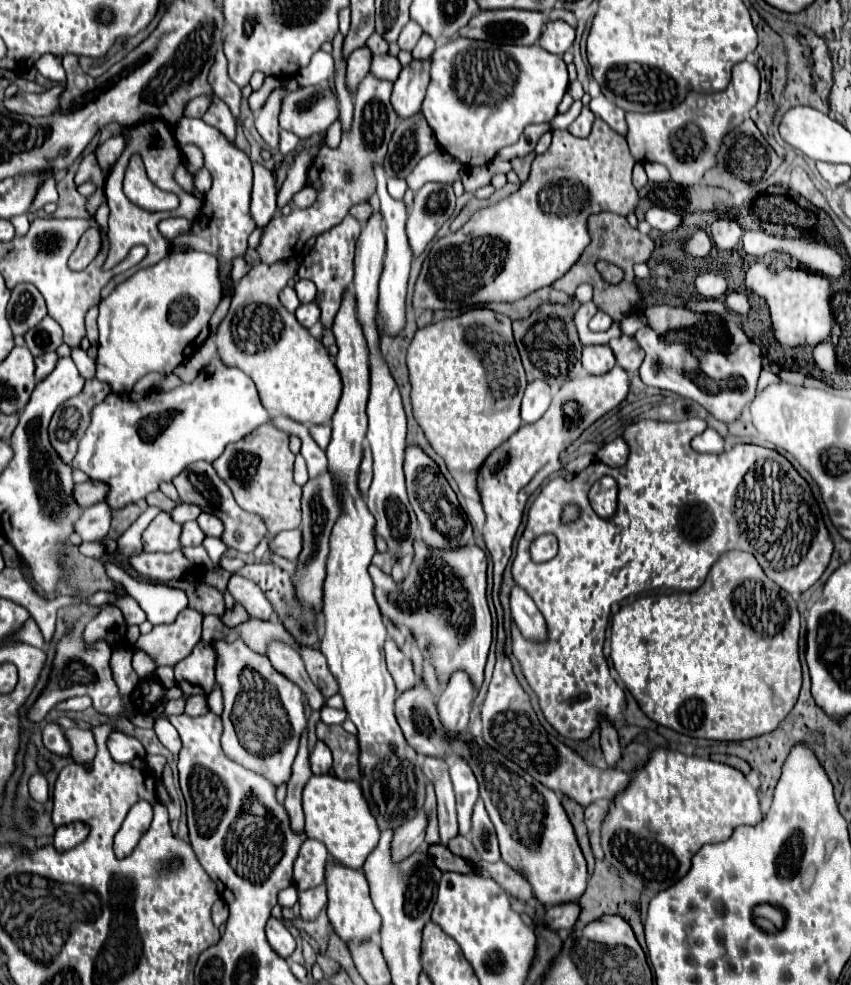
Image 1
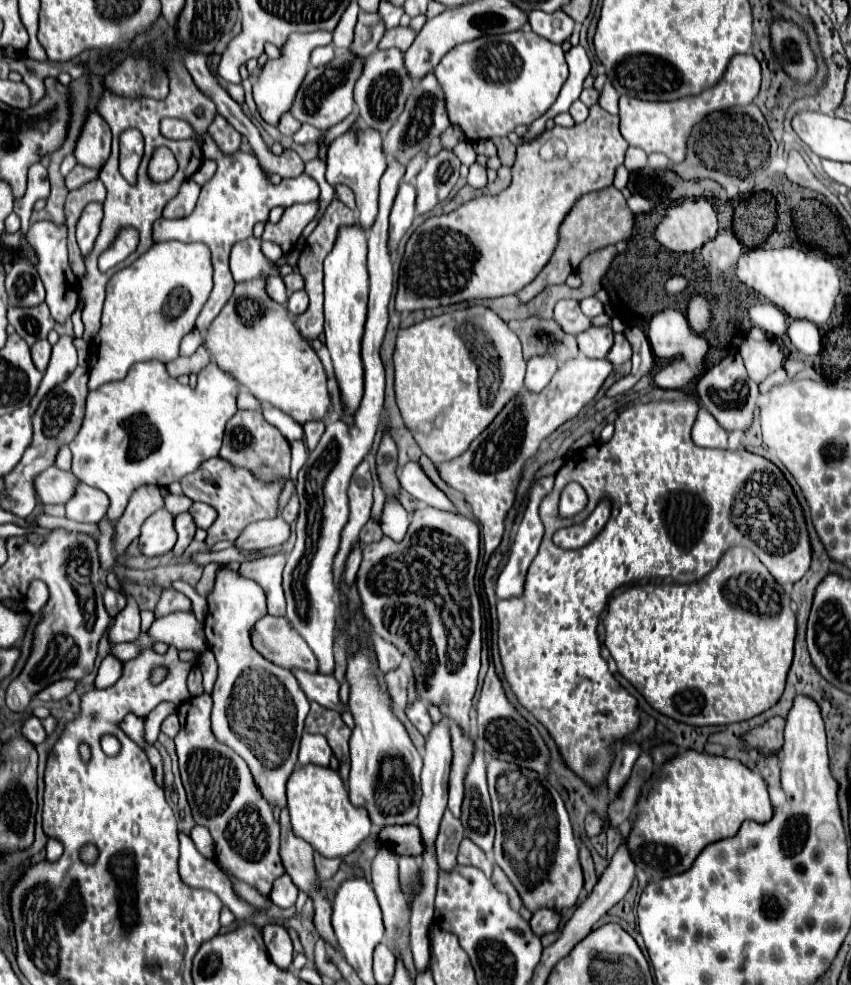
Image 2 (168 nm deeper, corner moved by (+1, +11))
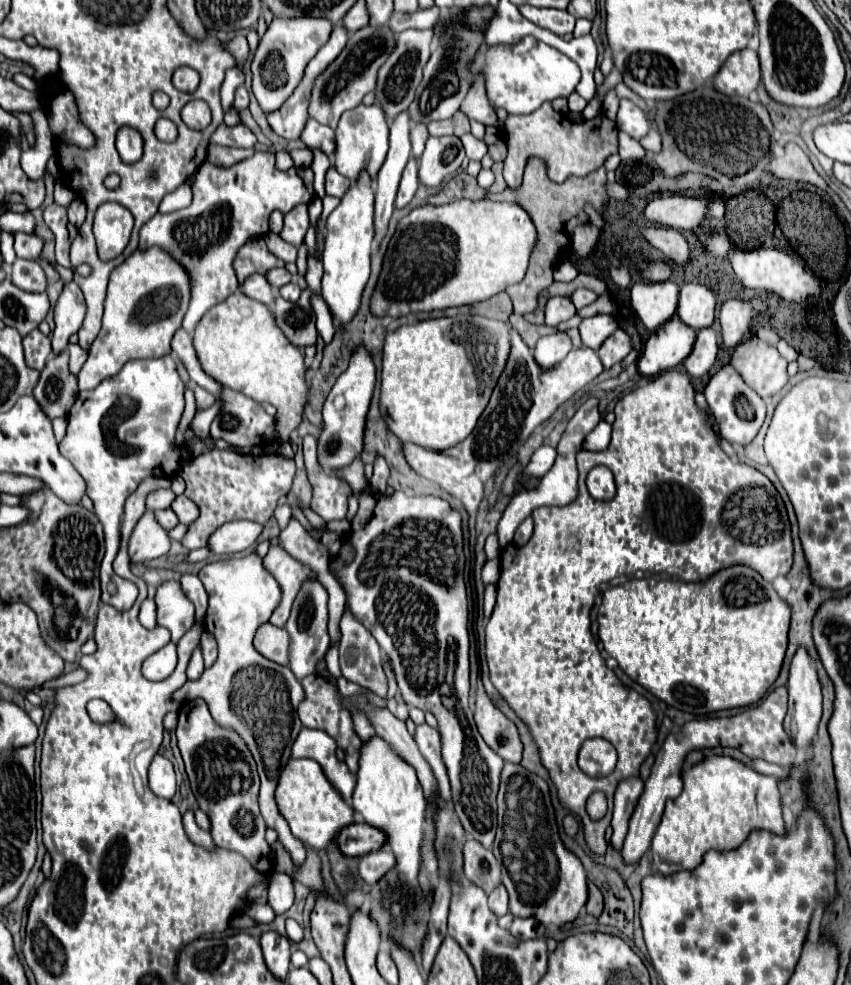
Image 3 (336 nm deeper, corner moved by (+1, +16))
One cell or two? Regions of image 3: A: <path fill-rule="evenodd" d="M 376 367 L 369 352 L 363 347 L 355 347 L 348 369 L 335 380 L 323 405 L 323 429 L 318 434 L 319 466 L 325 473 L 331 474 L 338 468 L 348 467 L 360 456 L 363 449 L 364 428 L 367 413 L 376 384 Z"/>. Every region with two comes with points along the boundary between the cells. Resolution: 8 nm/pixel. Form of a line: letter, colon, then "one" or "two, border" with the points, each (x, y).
A: one

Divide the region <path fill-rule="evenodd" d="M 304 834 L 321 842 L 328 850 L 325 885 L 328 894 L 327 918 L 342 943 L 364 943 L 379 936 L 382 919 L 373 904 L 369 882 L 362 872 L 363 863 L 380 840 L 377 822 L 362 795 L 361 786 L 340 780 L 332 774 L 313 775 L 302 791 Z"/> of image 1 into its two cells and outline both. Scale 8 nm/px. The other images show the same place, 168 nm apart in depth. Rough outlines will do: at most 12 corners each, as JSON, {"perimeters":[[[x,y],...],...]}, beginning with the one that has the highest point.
{"perimeters":[[[313,775],[304,834],[362,869],[380,840],[361,786]],[[329,860],[327,918],[345,945],[375,940],[382,919],[362,869]]]}

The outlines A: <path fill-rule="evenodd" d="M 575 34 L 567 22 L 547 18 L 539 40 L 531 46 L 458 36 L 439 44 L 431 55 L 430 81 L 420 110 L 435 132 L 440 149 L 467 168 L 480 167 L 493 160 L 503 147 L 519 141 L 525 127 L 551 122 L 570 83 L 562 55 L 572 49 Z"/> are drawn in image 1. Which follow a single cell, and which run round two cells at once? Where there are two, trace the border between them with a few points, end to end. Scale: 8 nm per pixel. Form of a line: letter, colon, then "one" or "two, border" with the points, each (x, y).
A: two, border (537, 41), (549, 52), (561, 56)

